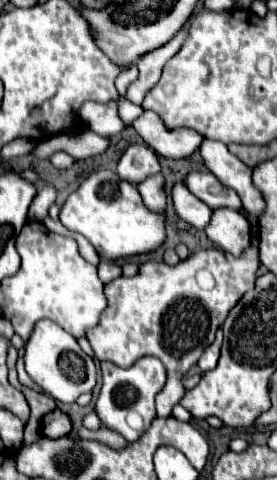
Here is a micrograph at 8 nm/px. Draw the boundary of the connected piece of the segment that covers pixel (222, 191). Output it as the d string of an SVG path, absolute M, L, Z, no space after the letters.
M189 172L183 178L183 184L189 188L191 194L201 198L209 208L219 208L219 206L229 206L233 210L241 208L235 190L223 186L211 172Z

